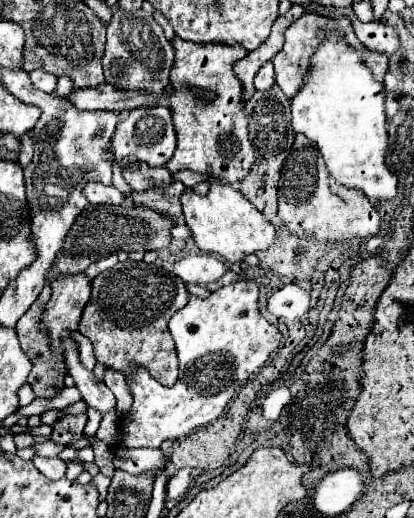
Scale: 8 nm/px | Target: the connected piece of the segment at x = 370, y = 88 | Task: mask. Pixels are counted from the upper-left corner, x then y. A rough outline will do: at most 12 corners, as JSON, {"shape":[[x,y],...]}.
{"shape":[[336,33],[292,129],[338,185],[392,201],[384,85]]}

